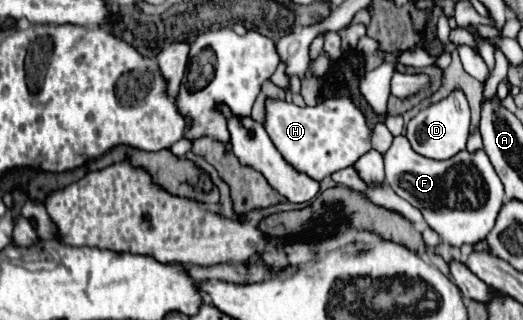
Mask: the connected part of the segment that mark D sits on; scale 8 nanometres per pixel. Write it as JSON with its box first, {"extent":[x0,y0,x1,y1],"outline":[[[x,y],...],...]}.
{"extent":[406,90,470,160],"outline":[[[456,90],[448,98],[420,110],[406,126],[406,138],[414,152],[432,160],[448,160],[466,148],[466,138],[470,134],[470,108],[464,92]]]}

